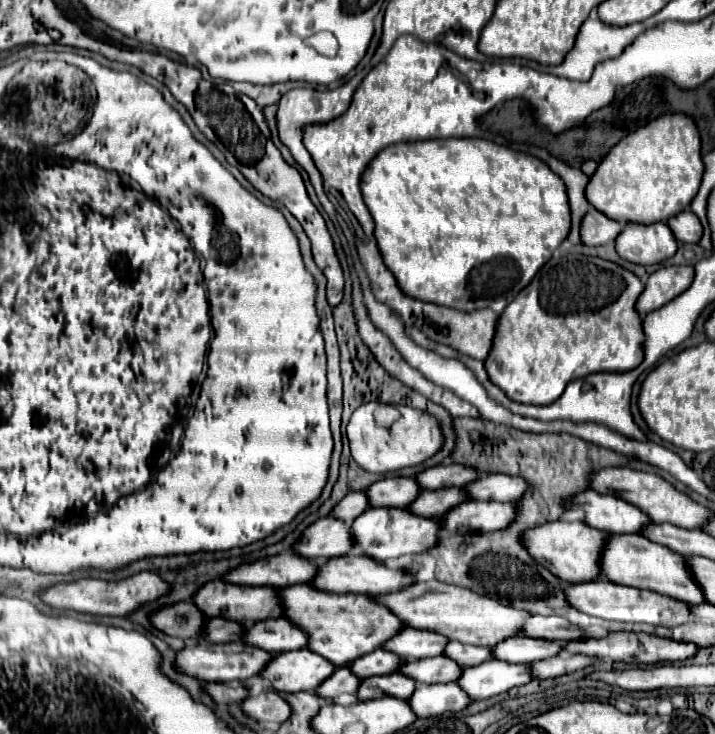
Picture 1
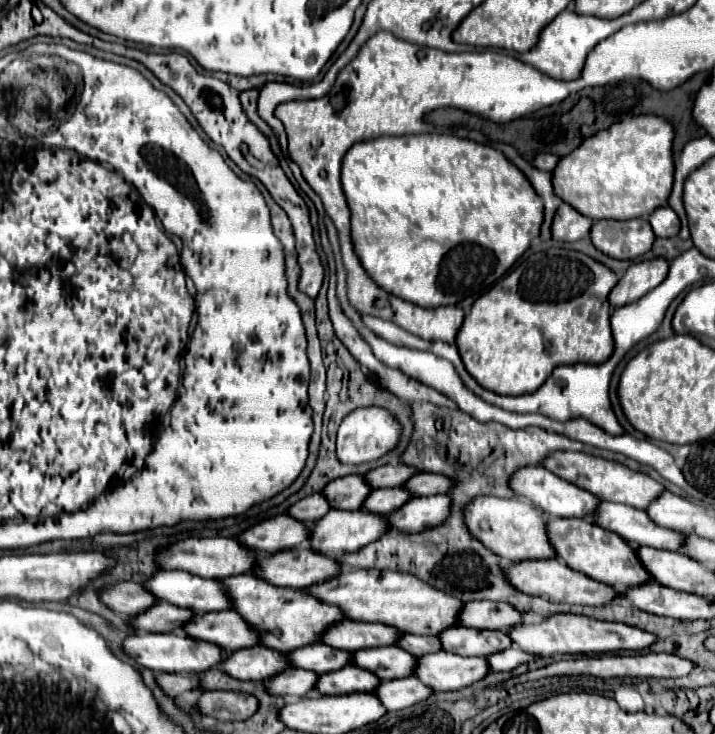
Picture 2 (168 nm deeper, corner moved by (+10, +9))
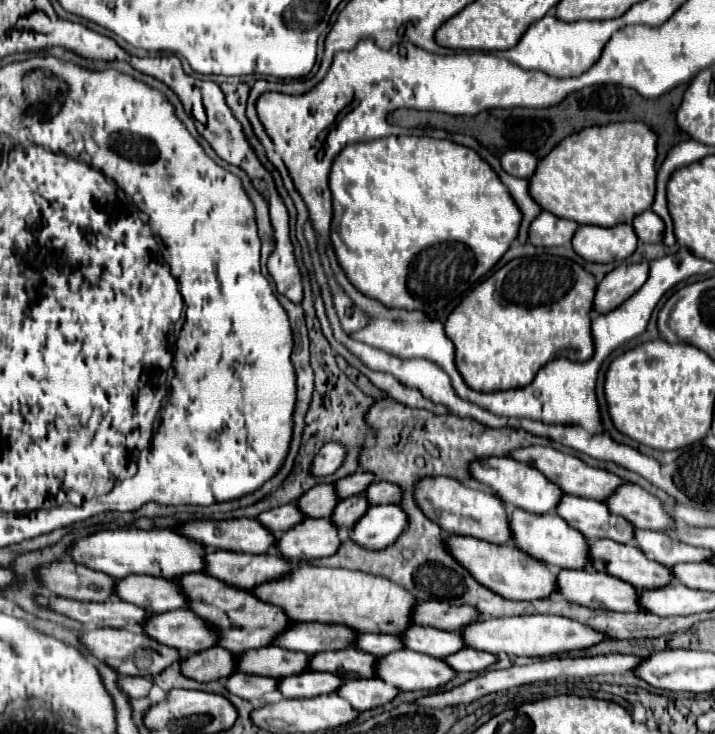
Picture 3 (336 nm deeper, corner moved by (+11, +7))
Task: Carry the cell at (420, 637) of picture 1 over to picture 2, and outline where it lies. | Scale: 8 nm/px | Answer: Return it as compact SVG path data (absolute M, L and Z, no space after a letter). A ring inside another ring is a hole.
M341 621L341 625L333 625L329 629L329 641L325 645L333 645L337 649L349 649L351 653L359 649L379 647L383 643L395 645L403 637L403 631L385 625L385 623L369 623L369 621Z

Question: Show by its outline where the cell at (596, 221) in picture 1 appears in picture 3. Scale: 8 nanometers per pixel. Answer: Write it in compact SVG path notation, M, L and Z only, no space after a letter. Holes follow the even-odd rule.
M540 211L530 223L528 241L536 247L568 245L568 235L572 235L572 227L576 225L578 223L568 223L568 219L556 219L556 215L548 215L548 211Z

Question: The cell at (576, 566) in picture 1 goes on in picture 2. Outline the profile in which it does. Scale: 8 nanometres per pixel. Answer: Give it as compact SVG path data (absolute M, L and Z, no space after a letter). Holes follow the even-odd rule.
M477 497L465 511L465 523L469 531L479 537L479 541L493 549L499 557L521 563L521 561L541 561L557 557L555 549L547 535L547 519L525 497L513 497L513 499L497 499L497 497Z

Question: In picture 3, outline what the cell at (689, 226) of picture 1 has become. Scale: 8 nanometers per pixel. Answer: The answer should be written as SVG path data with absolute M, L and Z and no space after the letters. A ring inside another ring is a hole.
M644 211L644 213L636 215L636 219L632 221L632 227L634 227L636 237L644 243L660 243L662 241L664 223L654 211Z

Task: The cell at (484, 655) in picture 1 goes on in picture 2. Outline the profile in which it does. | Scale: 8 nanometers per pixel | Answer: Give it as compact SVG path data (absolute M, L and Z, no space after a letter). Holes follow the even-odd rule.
M405 635L401 637L401 647L409 649L409 653L423 657L427 653L439 653L443 651L441 639L439 637L413 637L413 635Z

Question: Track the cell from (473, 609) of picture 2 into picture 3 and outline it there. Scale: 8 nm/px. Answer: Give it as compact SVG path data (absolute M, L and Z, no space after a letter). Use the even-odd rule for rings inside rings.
M418 601L412 609L410 621L416 625L430 625L430 627L444 627L444 631L460 631L472 619L476 609L472 607L454 607L440 601Z

